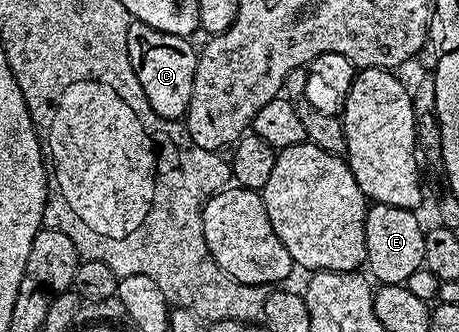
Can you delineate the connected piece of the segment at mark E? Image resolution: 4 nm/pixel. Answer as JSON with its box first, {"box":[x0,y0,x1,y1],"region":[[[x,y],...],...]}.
{"box":[365,204,425,285],"region":[[[372,204],[367,211],[365,219],[365,243],[367,244],[366,268],[371,268],[370,276],[376,282],[384,285],[401,285],[407,282],[409,275],[413,275],[413,271],[423,268],[423,260],[425,259],[425,225],[419,222],[418,212],[410,209],[402,209],[401,207],[393,207],[392,205]]]}

